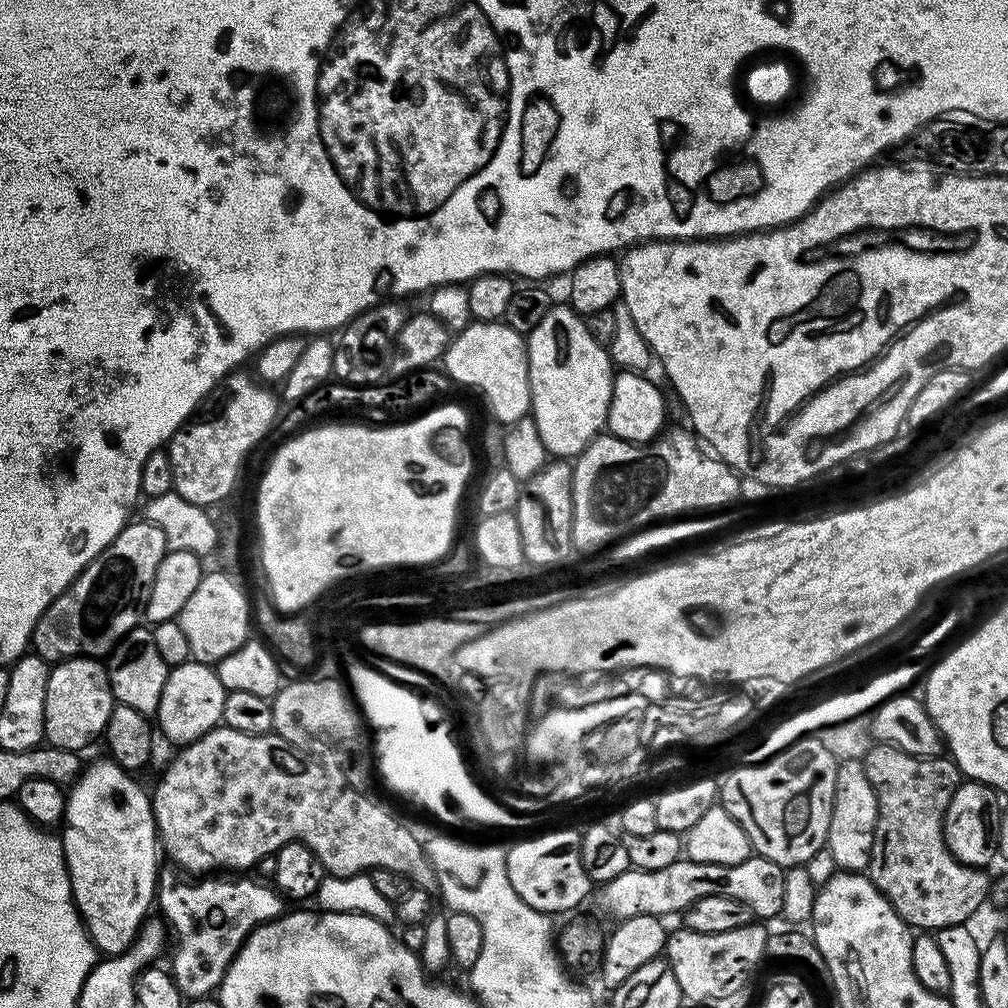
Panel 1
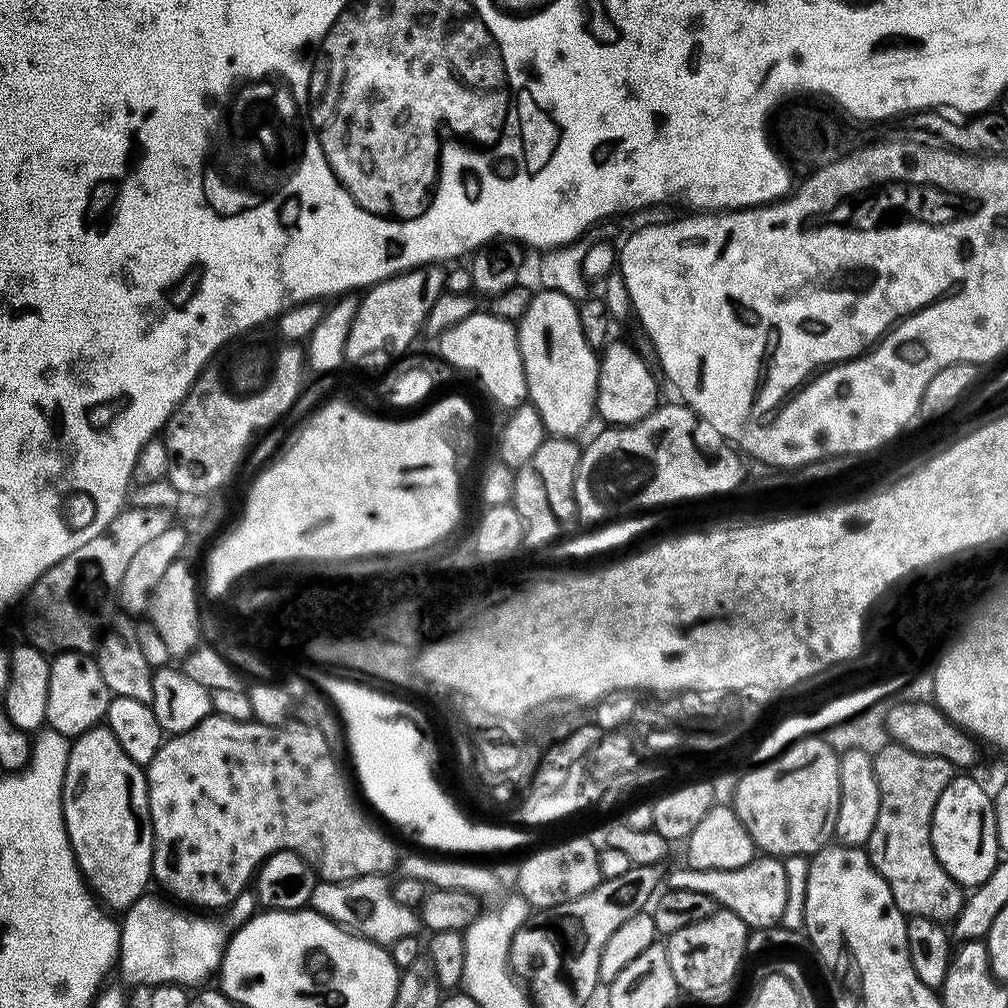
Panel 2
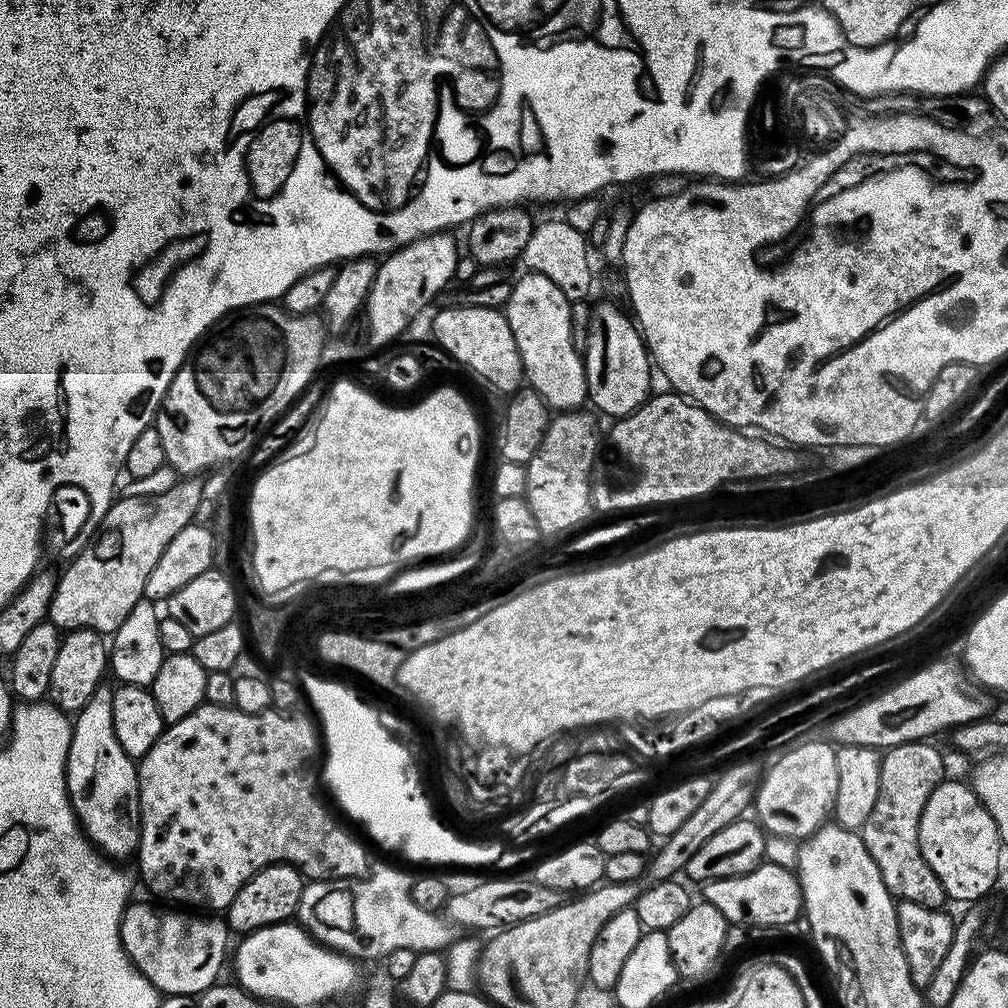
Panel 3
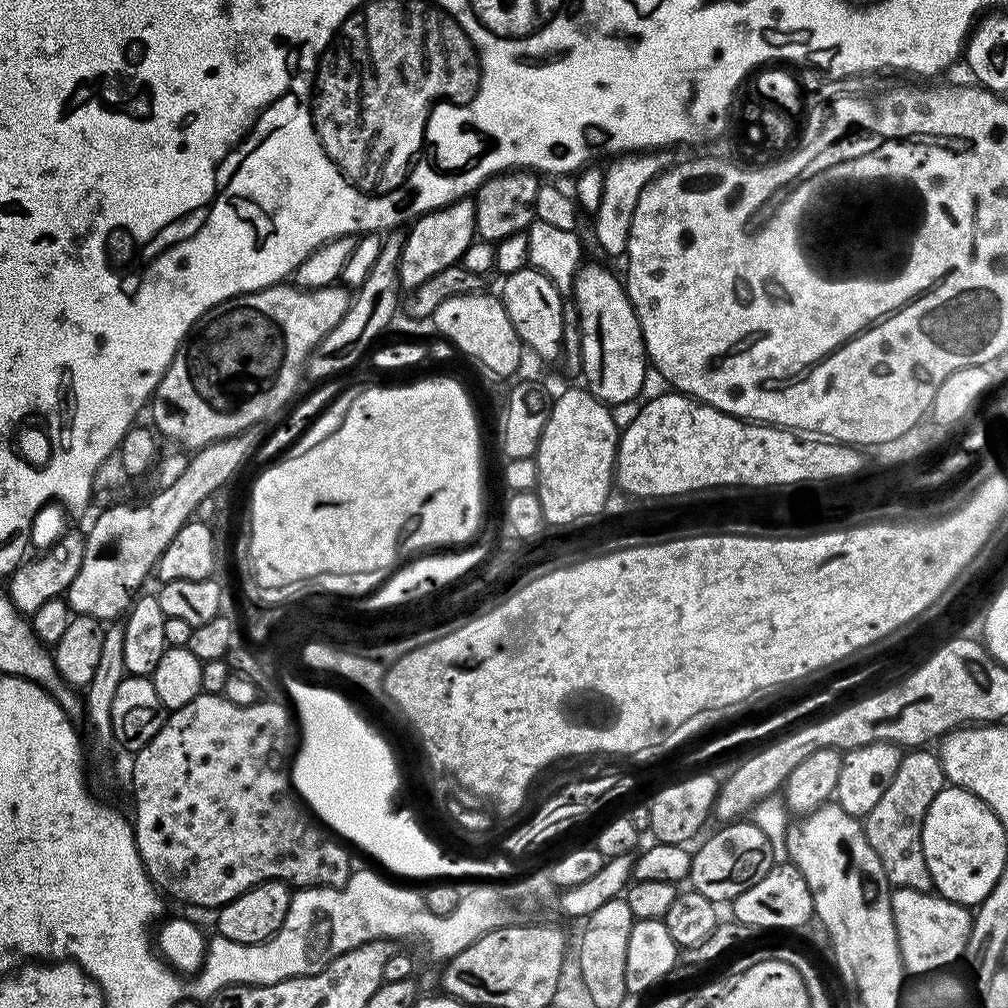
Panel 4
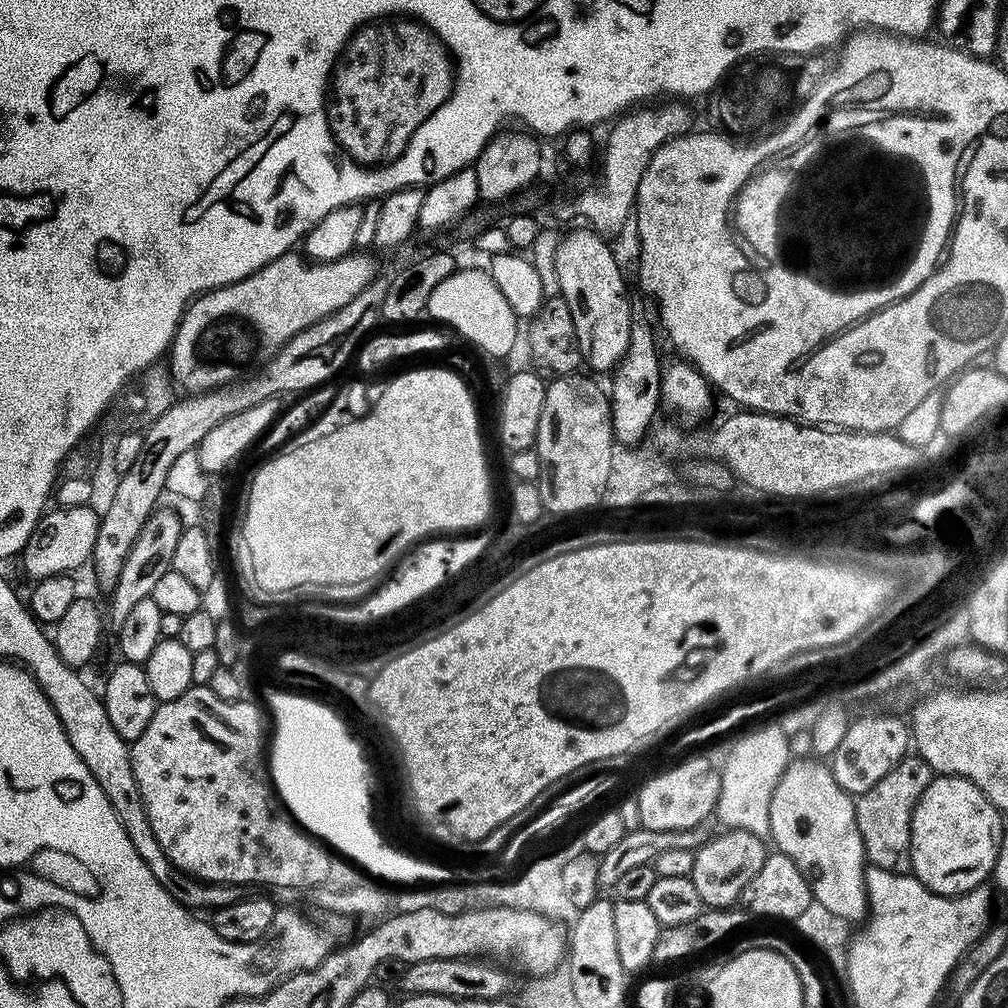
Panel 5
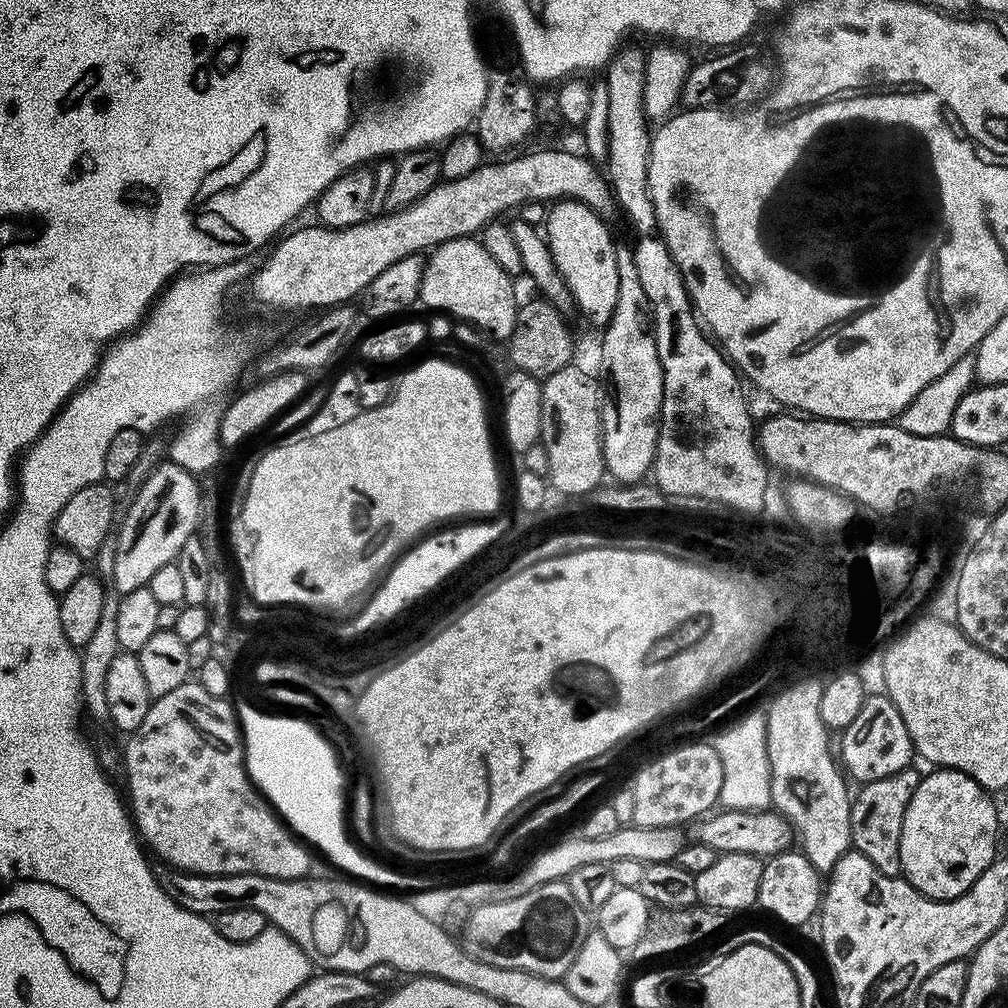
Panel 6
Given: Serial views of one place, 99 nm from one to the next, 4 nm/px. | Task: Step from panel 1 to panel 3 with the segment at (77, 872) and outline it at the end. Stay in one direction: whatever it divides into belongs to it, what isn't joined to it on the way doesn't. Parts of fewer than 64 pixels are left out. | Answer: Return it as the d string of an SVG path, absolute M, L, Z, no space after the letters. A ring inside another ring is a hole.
M107 686L96 688L94 694L75 713L72 726L72 737L68 747L68 762L66 775L68 778L68 800L84 835L103 855L109 858L129 856L140 847L140 787L136 777L137 765L133 757L122 750L118 742L118 734L114 734L114 708L112 702L113 689Z

